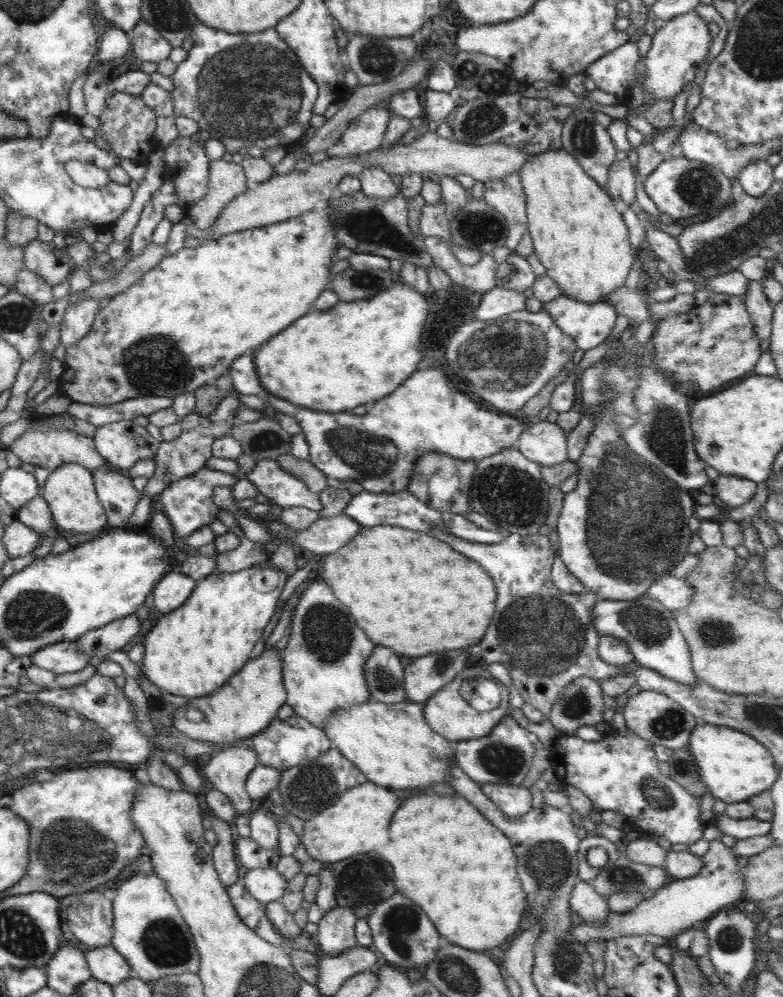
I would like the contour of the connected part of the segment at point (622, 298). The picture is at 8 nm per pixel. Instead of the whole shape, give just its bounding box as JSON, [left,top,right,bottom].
[600,285,651,326]

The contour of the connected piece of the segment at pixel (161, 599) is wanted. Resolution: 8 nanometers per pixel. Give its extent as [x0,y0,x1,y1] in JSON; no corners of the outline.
[154,570,196,615]

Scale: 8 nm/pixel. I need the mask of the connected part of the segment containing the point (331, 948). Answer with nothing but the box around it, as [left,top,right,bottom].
[313,907,357,955]

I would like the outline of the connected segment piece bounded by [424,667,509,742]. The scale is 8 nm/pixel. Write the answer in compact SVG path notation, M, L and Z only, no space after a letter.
M471 667L464 670L453 682L437 690L424 702L424 718L434 732L441 734L448 741L462 741L470 738L483 738L504 718L508 709L509 690L500 684L501 702L496 709L489 711L478 711L466 703L466 698L459 692L460 684L471 676L478 676L483 679L491 679L487 669Z

